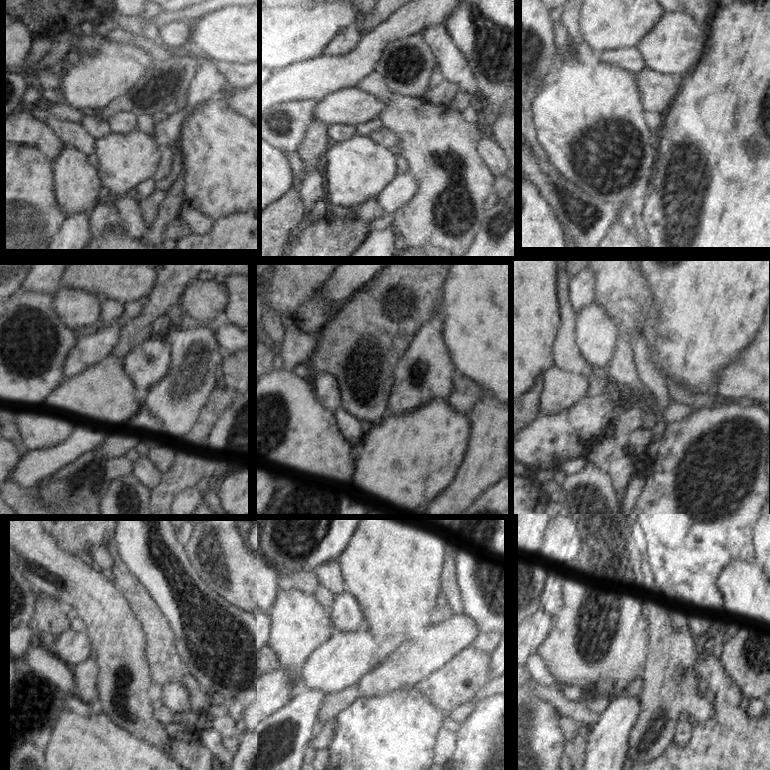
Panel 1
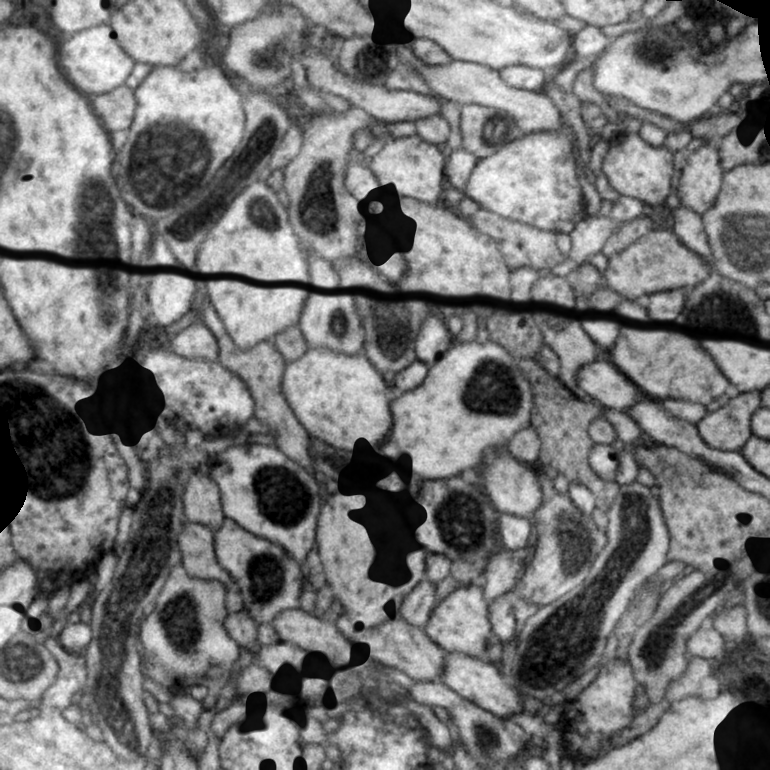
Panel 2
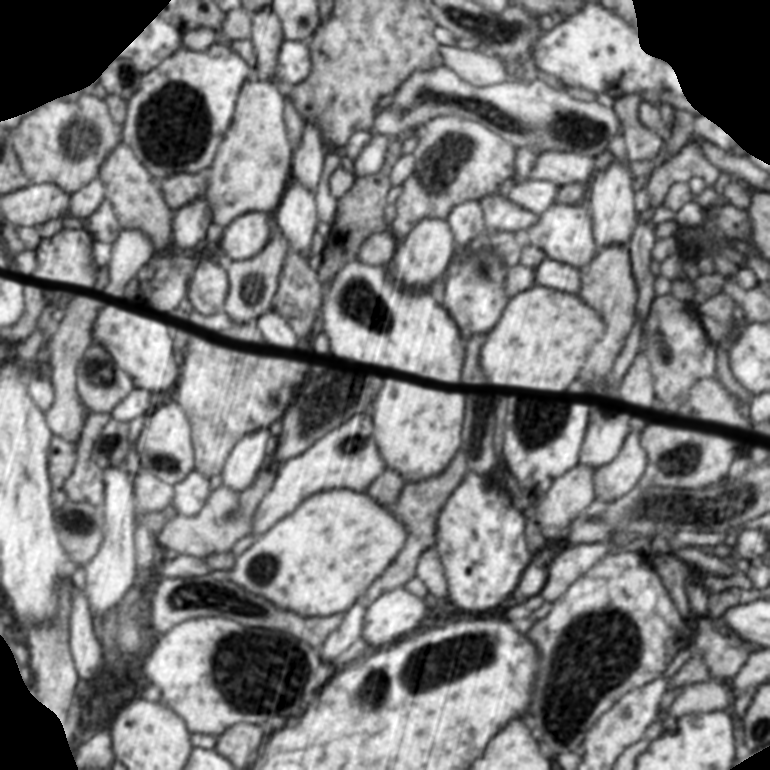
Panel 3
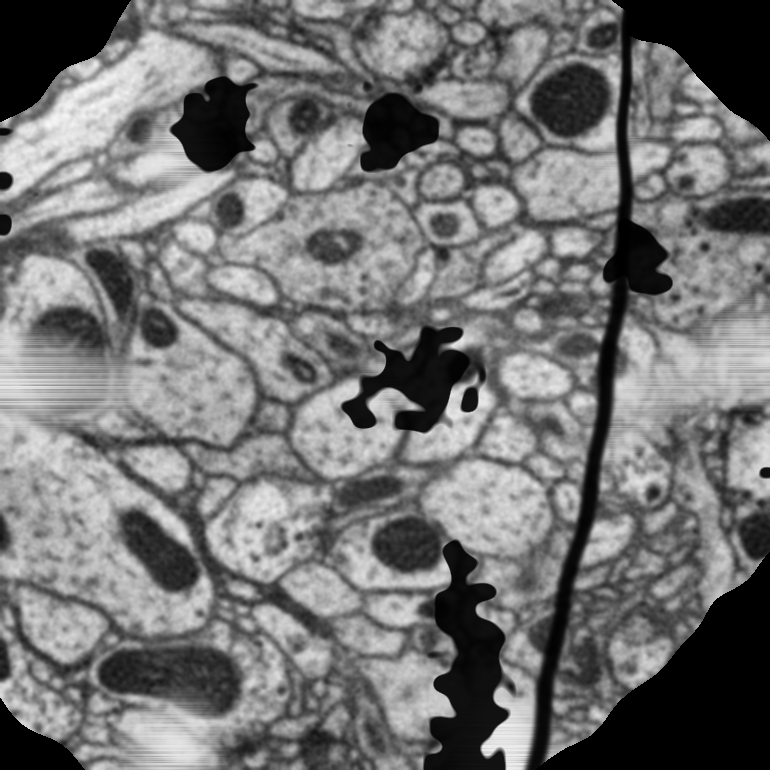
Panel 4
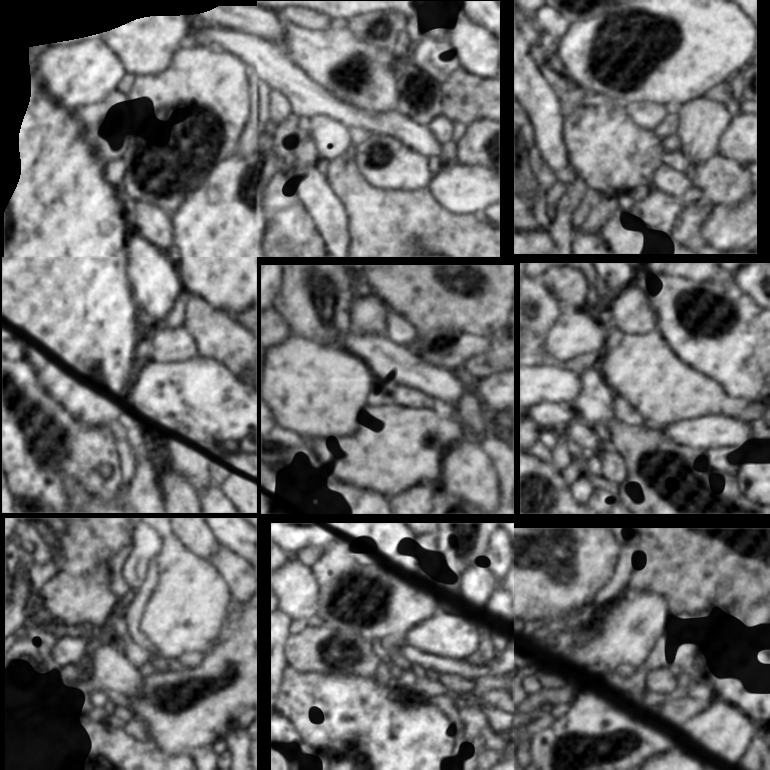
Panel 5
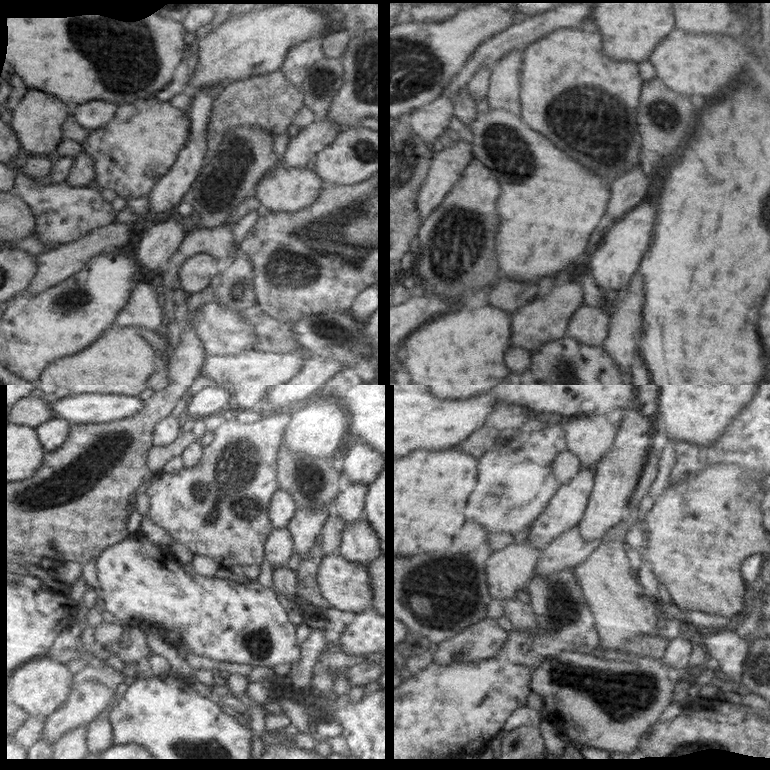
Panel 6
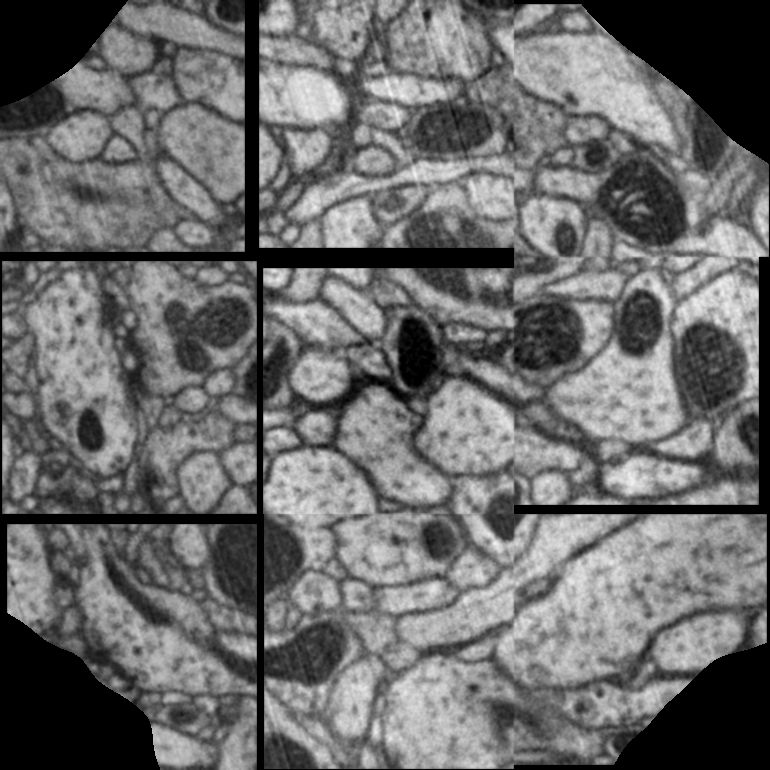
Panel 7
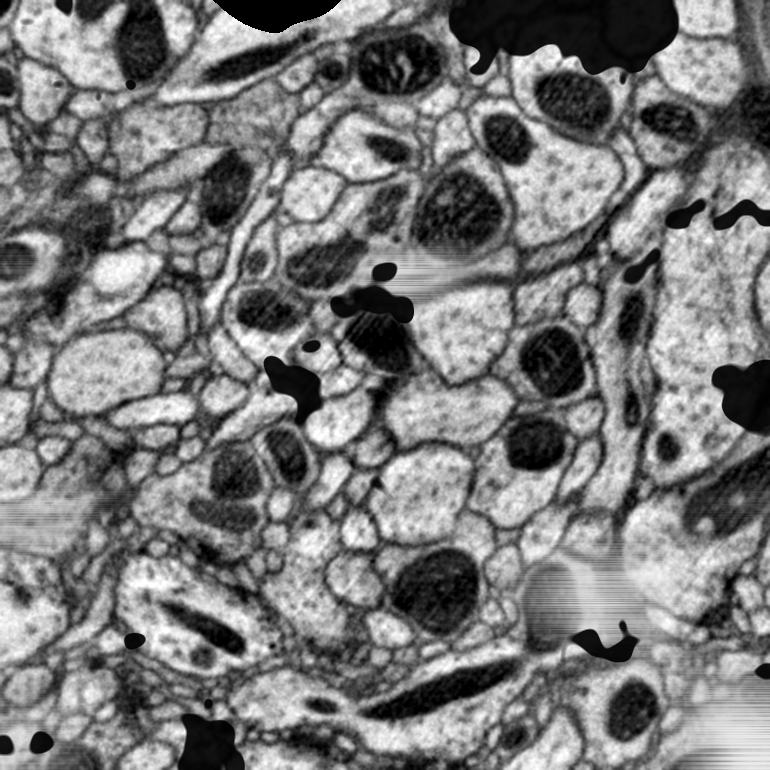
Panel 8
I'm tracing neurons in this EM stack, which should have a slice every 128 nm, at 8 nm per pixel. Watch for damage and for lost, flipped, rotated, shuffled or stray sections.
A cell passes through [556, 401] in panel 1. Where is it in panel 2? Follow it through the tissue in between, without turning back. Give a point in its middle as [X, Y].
[196, 342]

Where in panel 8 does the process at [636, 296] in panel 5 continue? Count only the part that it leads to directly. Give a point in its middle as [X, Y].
[162, 315]

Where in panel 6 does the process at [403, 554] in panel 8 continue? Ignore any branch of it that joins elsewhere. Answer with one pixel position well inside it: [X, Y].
[438, 594]

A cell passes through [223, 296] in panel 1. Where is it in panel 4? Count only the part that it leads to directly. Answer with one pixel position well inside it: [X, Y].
[442, 181]

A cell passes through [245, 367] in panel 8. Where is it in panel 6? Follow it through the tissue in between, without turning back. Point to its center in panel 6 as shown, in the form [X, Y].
[249, 390]

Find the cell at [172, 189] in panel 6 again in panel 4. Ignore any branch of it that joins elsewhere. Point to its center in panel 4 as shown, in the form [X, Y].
[276, 56]

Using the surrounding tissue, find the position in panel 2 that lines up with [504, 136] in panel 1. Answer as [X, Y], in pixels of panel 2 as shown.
[265, 141]

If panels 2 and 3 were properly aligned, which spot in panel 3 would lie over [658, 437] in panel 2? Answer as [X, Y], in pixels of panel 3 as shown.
[325, 120]

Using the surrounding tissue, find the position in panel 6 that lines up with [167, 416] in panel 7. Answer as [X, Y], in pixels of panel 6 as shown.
[278, 565]

